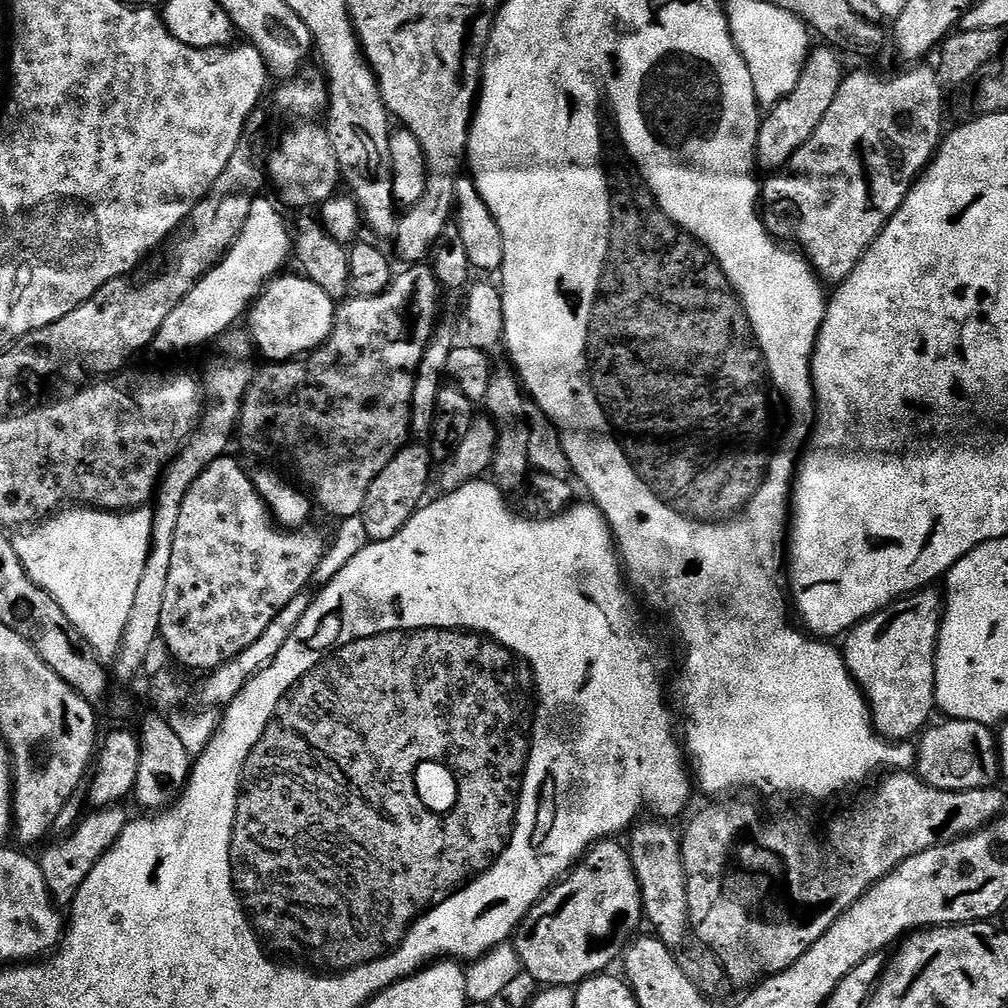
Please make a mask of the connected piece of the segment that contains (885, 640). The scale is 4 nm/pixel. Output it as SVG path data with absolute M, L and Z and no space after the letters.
M929 586L905 596L902 600L895 600L881 612L865 618L843 637L842 651L848 672L856 679L856 685L860 687L864 699L872 709L872 722L877 732L886 740L911 741L933 719L932 712L937 711L936 647L940 637L940 622L944 615L944 601L941 593L936 593L936 590Z

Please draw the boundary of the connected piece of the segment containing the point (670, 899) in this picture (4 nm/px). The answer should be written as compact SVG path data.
M656 818L651 819L645 824L637 823L631 829L632 837L626 840L626 847L628 856L632 859L634 874L638 878L638 886L644 903L644 916L647 923L648 920L652 923L651 931L668 948L679 950L687 940L690 940L680 836L674 829L664 825L667 823Z

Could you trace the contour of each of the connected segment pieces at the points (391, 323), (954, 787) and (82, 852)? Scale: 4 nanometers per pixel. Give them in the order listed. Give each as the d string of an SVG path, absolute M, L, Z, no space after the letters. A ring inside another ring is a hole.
M427 263L413 264L403 269L405 272L395 277L392 284L382 294L377 296L357 296L345 299L337 307L334 330L330 338L323 346L314 352L309 352L303 358L295 360L285 360L283 362L268 362L264 369L257 371L252 378L252 384L248 388L248 393L244 395L244 405L240 407L240 419L238 421L238 440L240 444L252 456L260 456L267 450L268 444L272 448L277 448L280 452L288 455L288 460L300 471L300 480L305 489L310 493L315 507L321 508L324 512L336 516L337 521L348 519L351 516L359 516L362 510L362 502L366 502L366 490L382 470L386 470L390 458L394 458L409 443L412 430L412 395L414 394L414 382L416 381L416 371L424 357L424 351L438 327L436 315L440 312L440 292L442 285L435 274L435 271Z
M945 719L943 723L925 727L916 744L914 771L920 781L951 792L993 787L1002 776L997 733L987 724L969 720Z
M124 806L98 808L89 813L89 816L87 813L71 832L60 838L64 840L50 845L41 856L38 856L42 878L46 882L52 903L57 906L71 905L82 882L86 882L86 874L90 874L96 863L108 853L110 846L114 846L114 842L120 837L130 819L130 813Z

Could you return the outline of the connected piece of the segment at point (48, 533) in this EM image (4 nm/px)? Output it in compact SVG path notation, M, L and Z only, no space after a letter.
M68 506L55 514L49 515L43 522L37 523L31 530L25 531L20 535L24 534L25 536L15 537L14 543L18 558L22 562L22 566L26 570L28 577L42 591L48 592L50 598L54 598L54 602L58 602L58 606L62 606L62 614L66 614L68 621L80 631L80 637L96 653L97 657L115 657L117 650L120 649L122 634L126 630L126 622L130 618L130 606L134 606L134 594L138 594L138 582L142 582L142 570L146 568L146 558L152 545L151 511L147 507L143 507L133 508L130 512L102 512L98 508L89 508L87 506Z

